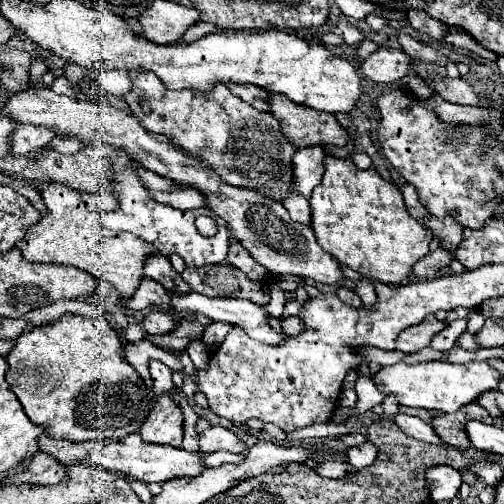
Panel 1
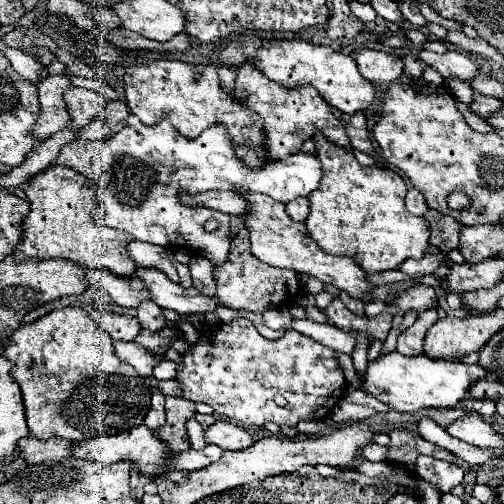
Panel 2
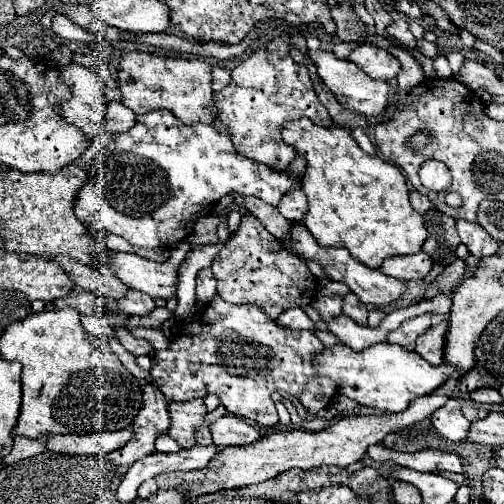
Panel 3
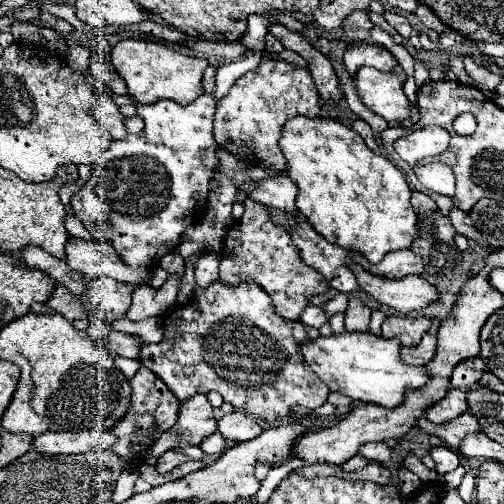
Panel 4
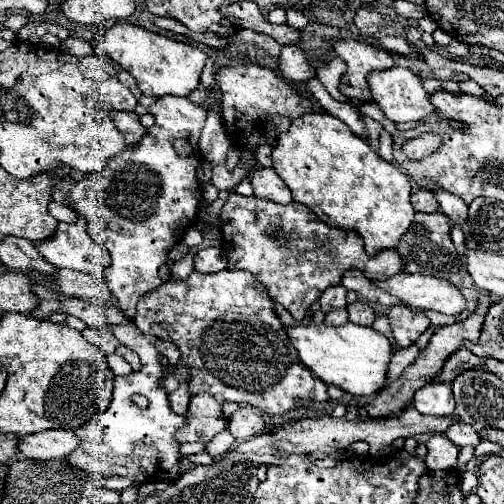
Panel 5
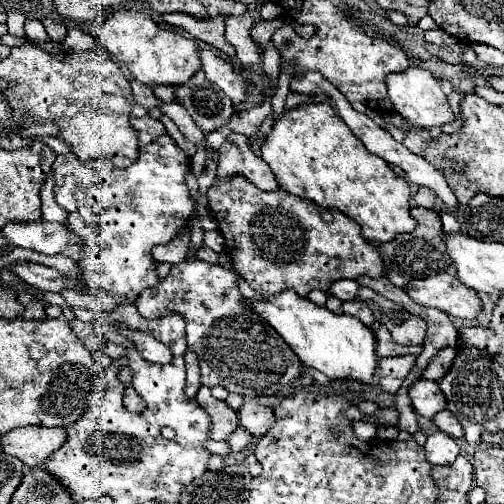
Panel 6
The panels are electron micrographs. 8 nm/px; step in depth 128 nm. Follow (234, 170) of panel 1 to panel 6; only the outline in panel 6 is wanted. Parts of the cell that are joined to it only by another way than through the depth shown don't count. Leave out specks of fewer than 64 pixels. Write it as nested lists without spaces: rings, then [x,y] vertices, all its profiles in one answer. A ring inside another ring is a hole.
[[[136,10],[114,12],[100,28],[94,30],[94,38],[102,44],[112,60],[122,62],[134,74],[136,80],[154,86],[180,86],[186,84],[200,70],[200,48],[194,40],[160,28],[150,16]]]

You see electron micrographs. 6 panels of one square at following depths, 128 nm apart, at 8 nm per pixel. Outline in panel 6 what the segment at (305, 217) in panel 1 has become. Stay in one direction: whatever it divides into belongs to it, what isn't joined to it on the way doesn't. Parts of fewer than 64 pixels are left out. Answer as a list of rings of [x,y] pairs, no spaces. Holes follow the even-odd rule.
[[[228,136],[224,144],[220,146],[220,160],[218,160],[216,181],[226,176],[240,174],[248,178],[256,188],[264,192],[274,192],[278,186],[270,166],[254,154],[254,150],[248,146],[246,136]]]

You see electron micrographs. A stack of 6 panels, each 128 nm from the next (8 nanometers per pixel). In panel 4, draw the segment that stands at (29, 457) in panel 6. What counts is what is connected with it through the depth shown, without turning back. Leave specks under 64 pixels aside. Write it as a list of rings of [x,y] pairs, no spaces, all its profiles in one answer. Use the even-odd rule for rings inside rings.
[[[104,430],[82,432],[44,432],[34,438],[32,450],[44,454],[86,454],[92,450],[106,450],[116,442],[116,434]]]

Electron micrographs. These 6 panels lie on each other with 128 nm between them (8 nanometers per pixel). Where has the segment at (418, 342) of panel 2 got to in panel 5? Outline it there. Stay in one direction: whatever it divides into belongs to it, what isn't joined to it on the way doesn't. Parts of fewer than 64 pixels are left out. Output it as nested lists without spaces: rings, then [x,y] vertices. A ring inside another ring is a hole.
[[[392,306],[388,312],[388,320],[392,336],[396,344],[402,348],[414,344],[420,338],[420,334],[430,326],[430,320],[426,318],[424,312],[414,312],[404,306]]]

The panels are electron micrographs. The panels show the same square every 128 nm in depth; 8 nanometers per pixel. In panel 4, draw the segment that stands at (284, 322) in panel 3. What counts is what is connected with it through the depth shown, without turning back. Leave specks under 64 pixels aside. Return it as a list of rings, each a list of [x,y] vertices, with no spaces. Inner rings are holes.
[[[308,306],[302,314],[300,314],[300,318],[298,318],[302,324],[306,324],[306,326],[312,326],[312,328],[320,328],[324,322],[326,322],[326,316],[324,316],[324,310],[320,308],[320,306]]]

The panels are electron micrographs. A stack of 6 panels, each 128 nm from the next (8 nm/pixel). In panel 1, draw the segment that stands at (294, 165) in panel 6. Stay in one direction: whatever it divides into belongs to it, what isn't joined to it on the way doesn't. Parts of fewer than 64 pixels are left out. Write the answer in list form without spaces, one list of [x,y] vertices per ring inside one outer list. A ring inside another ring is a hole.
[[[328,156],[324,160],[324,168],[326,168],[324,178],[314,188],[310,198],[310,206],[312,206],[310,226],[316,234],[318,244],[322,246],[324,252],[334,256],[344,266],[356,270],[360,276],[378,280],[388,286],[400,286],[400,282],[412,274],[412,266],[430,252],[428,244],[432,240],[432,232],[408,214],[398,186],[386,182],[374,168],[358,170],[350,158],[334,158],[334,156]]]

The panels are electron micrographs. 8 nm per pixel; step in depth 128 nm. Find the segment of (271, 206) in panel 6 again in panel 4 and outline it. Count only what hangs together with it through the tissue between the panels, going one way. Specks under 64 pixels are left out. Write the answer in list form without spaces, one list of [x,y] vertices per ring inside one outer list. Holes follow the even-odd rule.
[[[251,198],[244,201],[244,213],[238,226],[232,226],[224,238],[220,282],[226,286],[236,286],[240,282],[258,284],[272,298],[276,312],[286,320],[298,320],[312,296],[330,290],[330,284],[316,270],[302,264],[296,246],[288,238],[288,232],[284,232],[284,228],[278,224],[272,224],[266,208]],[[396,250],[396,252],[390,252],[376,266],[368,264],[368,260],[362,254],[358,254],[358,252],[352,252],[352,258],[356,262],[360,262],[364,268],[368,268],[368,272],[380,274],[384,278],[404,278],[408,274],[416,274],[416,276],[422,276],[424,274],[424,262],[412,250]]]

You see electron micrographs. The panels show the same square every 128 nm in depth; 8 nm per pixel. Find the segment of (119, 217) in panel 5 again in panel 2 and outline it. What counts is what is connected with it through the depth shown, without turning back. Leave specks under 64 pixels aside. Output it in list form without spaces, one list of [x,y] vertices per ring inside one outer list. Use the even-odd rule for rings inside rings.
[[[134,114],[128,116],[126,126],[114,134],[110,140],[104,142],[102,146],[102,166],[104,172],[96,180],[98,186],[98,198],[102,202],[104,214],[100,218],[100,224],[124,230],[132,234],[140,242],[150,242],[156,246],[170,246],[170,248],[188,248],[192,252],[200,252],[204,258],[208,258],[212,264],[222,264],[228,258],[230,252],[230,230],[228,230],[228,216],[216,210],[208,208],[188,208],[180,204],[178,194],[180,192],[206,192],[206,190],[248,190],[248,192],[260,192],[266,196],[272,196],[274,200],[280,202],[290,202],[300,196],[308,196],[314,192],[320,184],[322,178],[322,164],[314,154],[306,152],[296,152],[288,156],[288,160],[276,160],[268,162],[258,170],[246,170],[244,164],[236,158],[234,148],[228,140],[228,134],[224,132],[224,126],[216,124],[208,130],[204,130],[196,140],[188,140],[172,128],[168,120],[162,120],[156,126],[146,126],[142,124]],[[208,218],[216,218],[220,222],[220,230],[208,234],[204,232],[204,222]]]

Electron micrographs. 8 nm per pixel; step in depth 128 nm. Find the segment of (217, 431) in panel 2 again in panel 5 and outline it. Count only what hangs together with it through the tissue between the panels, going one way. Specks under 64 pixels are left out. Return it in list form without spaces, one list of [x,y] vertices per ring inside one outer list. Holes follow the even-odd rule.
[[[240,406],[230,418],[228,418],[228,432],[236,440],[248,440],[252,436],[266,432],[264,418],[250,406]]]

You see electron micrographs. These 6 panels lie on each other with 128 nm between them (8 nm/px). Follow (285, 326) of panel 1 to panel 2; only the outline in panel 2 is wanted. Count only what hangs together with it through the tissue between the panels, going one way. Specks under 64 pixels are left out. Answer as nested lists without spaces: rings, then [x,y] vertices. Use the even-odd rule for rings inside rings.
[[[304,318],[304,320],[294,320],[292,330],[300,332],[304,336],[310,336],[312,340],[316,340],[320,344],[324,344],[332,350],[350,354],[350,356],[356,348],[356,336],[352,336],[348,332],[342,332],[342,330],[334,328],[332,324],[318,324],[318,322],[312,322],[312,320]]]

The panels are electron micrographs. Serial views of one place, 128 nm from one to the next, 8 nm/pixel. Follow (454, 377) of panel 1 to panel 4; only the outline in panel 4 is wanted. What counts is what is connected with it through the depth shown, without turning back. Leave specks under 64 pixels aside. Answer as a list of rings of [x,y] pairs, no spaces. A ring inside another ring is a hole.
[[[344,332],[344,334],[334,334],[334,336],[320,336],[318,340],[308,340],[302,346],[302,354],[304,360],[310,364],[310,368],[318,374],[318,378],[332,390],[332,392],[340,392],[344,396],[350,396],[354,400],[360,400],[364,404],[378,404],[384,408],[396,408],[404,402],[404,394],[408,390],[416,390],[422,388],[430,374],[424,366],[408,366],[402,362],[400,358],[400,340],[386,340],[382,336],[374,336],[370,332]]]

